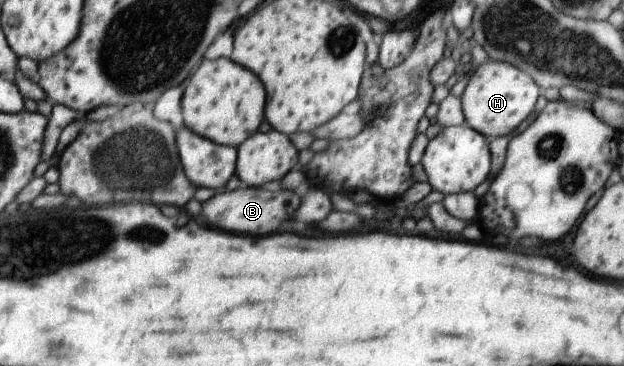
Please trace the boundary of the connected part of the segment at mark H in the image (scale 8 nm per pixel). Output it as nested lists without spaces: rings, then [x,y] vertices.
[[[490,59],[469,73],[466,86],[459,97],[466,126],[471,126],[491,139],[508,135],[530,115],[538,97],[538,87],[529,74],[516,69],[512,64]]]

